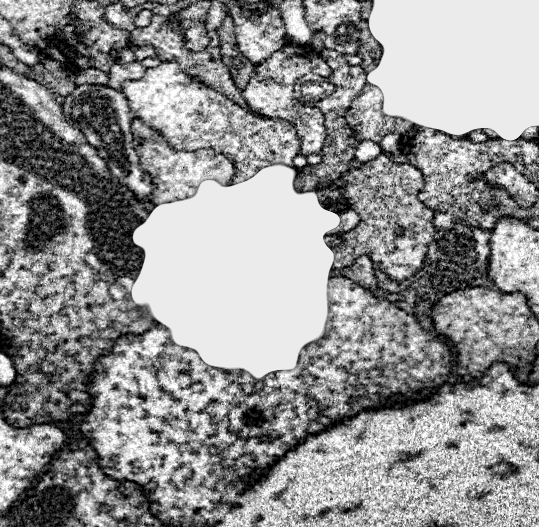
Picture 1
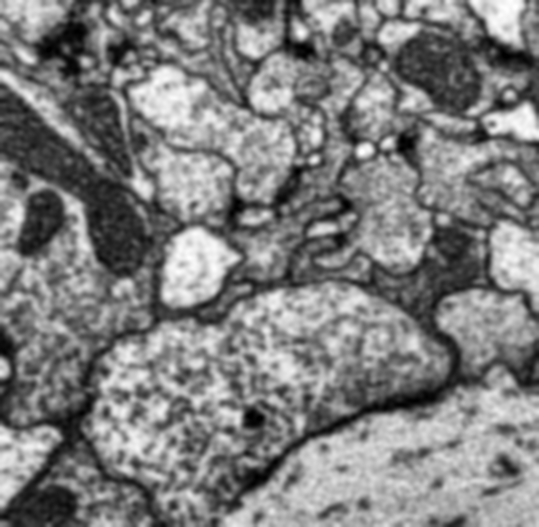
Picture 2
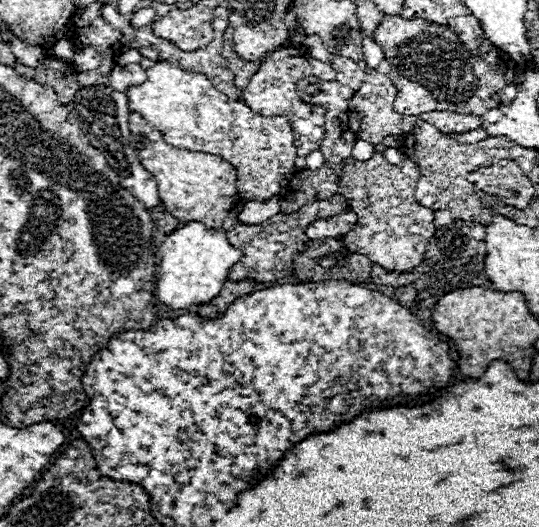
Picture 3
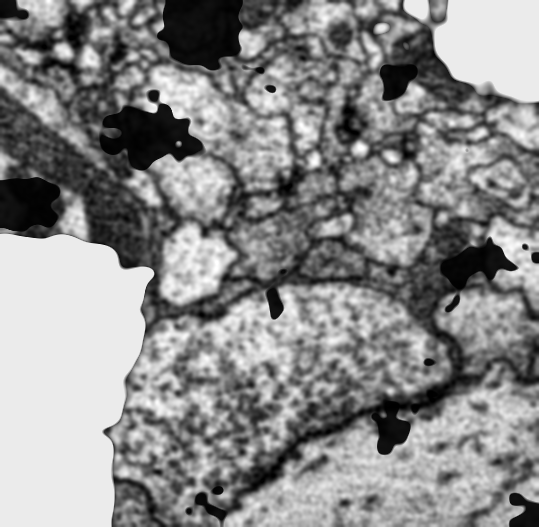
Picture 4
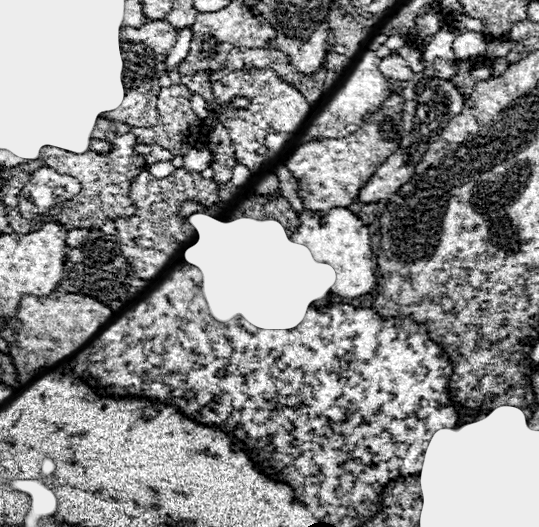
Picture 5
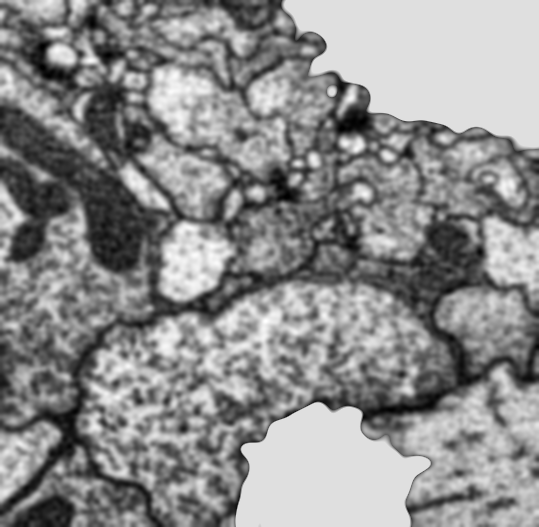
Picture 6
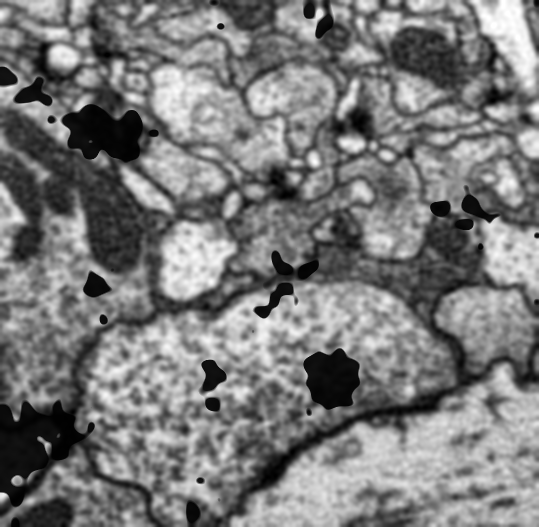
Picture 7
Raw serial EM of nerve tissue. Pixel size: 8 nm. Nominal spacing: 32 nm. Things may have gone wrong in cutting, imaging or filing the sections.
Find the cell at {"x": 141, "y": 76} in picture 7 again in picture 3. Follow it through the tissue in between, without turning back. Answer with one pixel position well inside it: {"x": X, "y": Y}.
{"x": 132, "y": 75}

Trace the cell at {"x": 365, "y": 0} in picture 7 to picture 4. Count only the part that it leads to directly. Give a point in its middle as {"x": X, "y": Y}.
{"x": 365, "y": 7}

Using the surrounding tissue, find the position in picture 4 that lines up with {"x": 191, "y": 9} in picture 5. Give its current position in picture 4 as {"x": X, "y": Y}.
{"x": 356, "y": 0}

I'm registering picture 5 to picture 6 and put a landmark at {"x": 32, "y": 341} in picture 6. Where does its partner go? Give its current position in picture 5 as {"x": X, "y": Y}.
{"x": 498, "y": 333}

